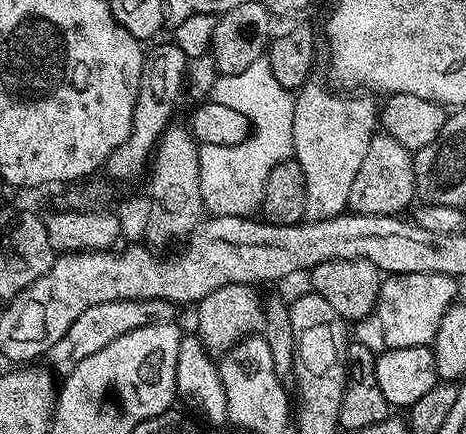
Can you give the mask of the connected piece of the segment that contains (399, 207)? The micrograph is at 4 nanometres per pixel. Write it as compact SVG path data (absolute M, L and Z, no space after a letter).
M384 133L374 134L367 154L359 165L359 173L355 173L355 181L351 185L351 197L348 210L354 215L396 215L410 210L414 202L417 186L415 185L414 152L407 150L395 137Z

